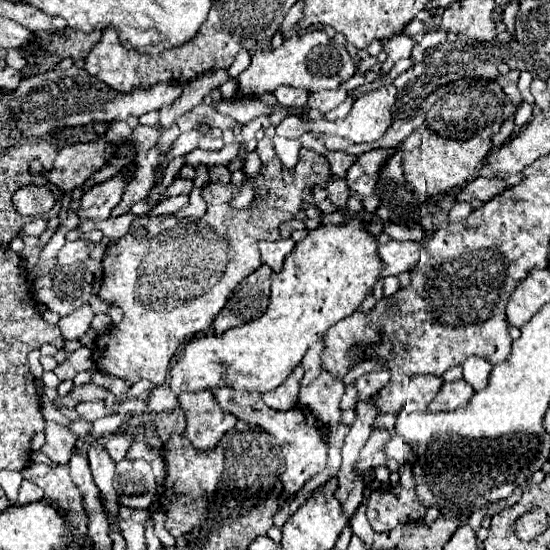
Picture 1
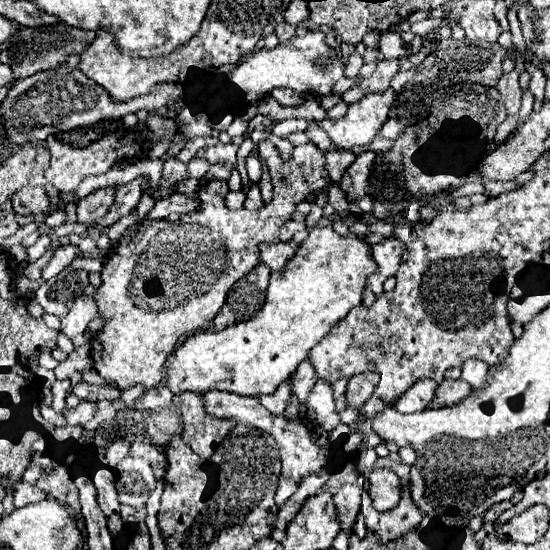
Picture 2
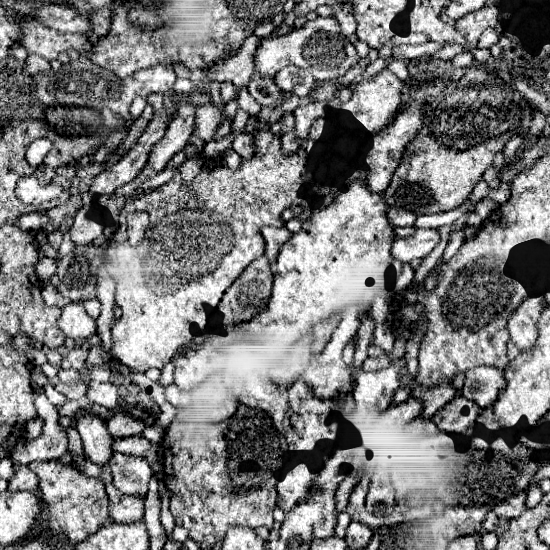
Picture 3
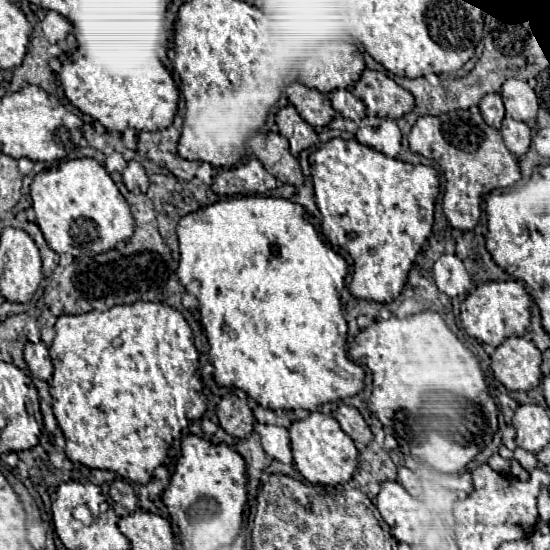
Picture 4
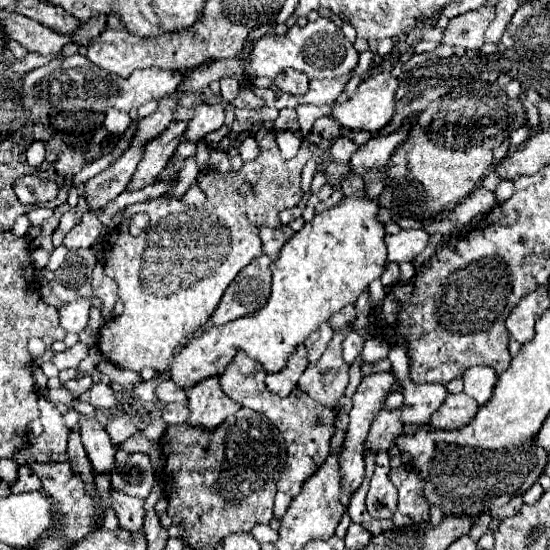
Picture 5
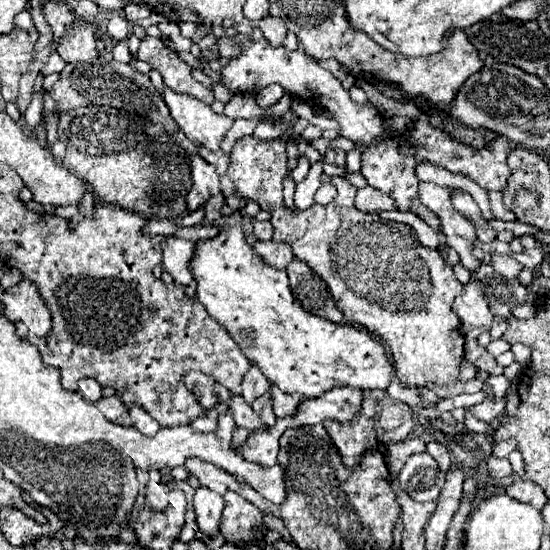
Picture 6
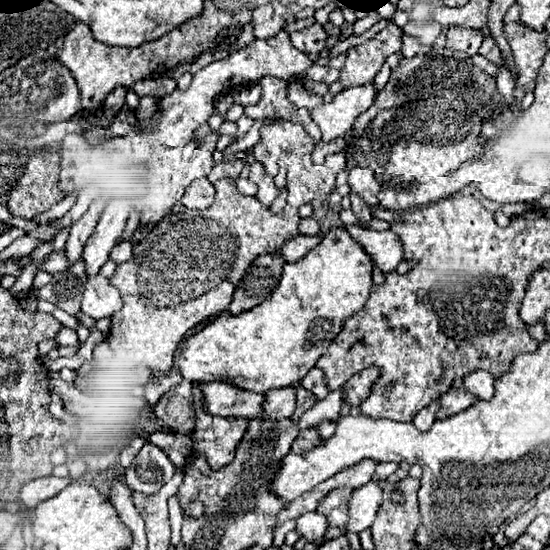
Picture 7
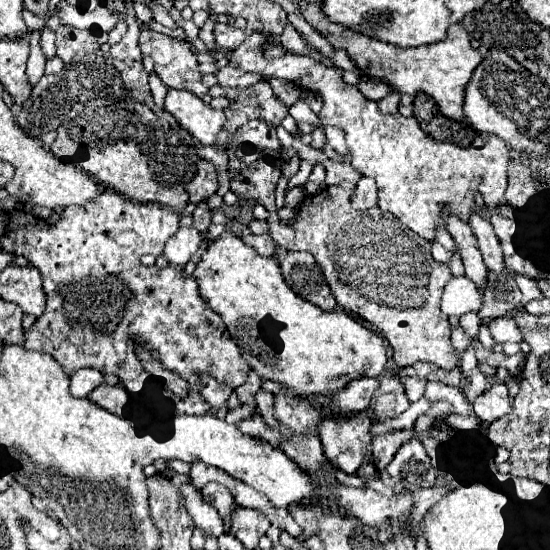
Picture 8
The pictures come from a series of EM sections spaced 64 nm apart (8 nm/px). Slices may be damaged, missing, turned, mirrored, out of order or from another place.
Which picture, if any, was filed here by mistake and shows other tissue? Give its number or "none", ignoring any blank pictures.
4

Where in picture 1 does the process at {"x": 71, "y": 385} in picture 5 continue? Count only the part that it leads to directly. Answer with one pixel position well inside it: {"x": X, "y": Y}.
{"x": 89, "y": 392}

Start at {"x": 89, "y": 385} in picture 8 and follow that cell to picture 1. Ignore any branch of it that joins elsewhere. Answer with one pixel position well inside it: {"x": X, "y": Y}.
{"x": 476, "y": 371}

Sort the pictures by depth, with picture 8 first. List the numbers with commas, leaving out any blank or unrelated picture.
8, 7, 6, 2, 1, 5, 3

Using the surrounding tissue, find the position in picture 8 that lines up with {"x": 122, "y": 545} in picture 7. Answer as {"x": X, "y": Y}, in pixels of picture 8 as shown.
{"x": 441, "y": 543}

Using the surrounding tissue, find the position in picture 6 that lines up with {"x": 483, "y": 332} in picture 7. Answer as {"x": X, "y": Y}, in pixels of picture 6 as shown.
{"x": 87, "y": 338}

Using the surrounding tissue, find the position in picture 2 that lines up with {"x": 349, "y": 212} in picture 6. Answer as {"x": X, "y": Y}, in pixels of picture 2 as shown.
{"x": 206, "y": 215}

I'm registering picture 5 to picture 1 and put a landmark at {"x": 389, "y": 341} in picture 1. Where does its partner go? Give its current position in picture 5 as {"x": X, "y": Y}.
{"x": 389, "y": 330}

